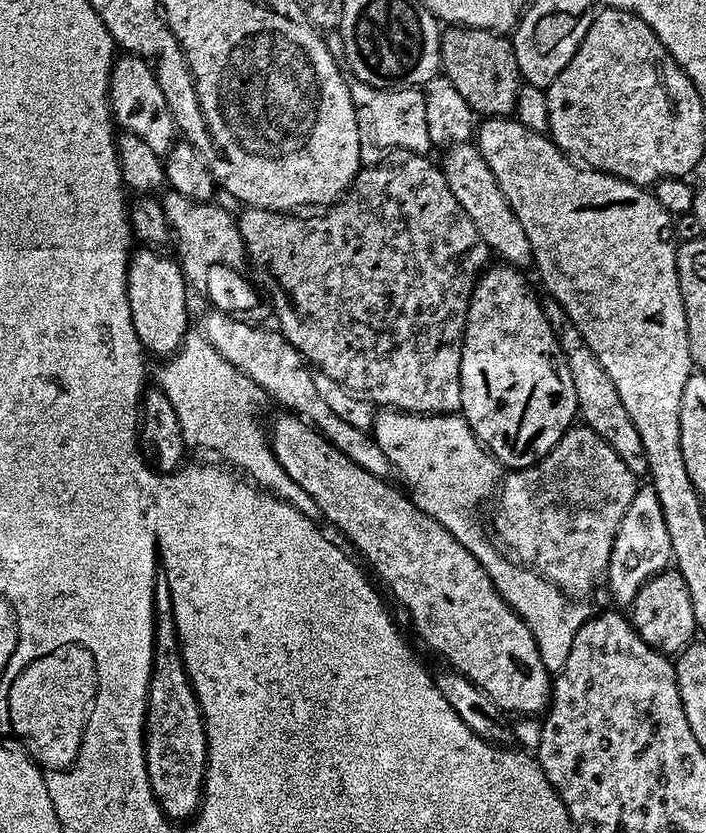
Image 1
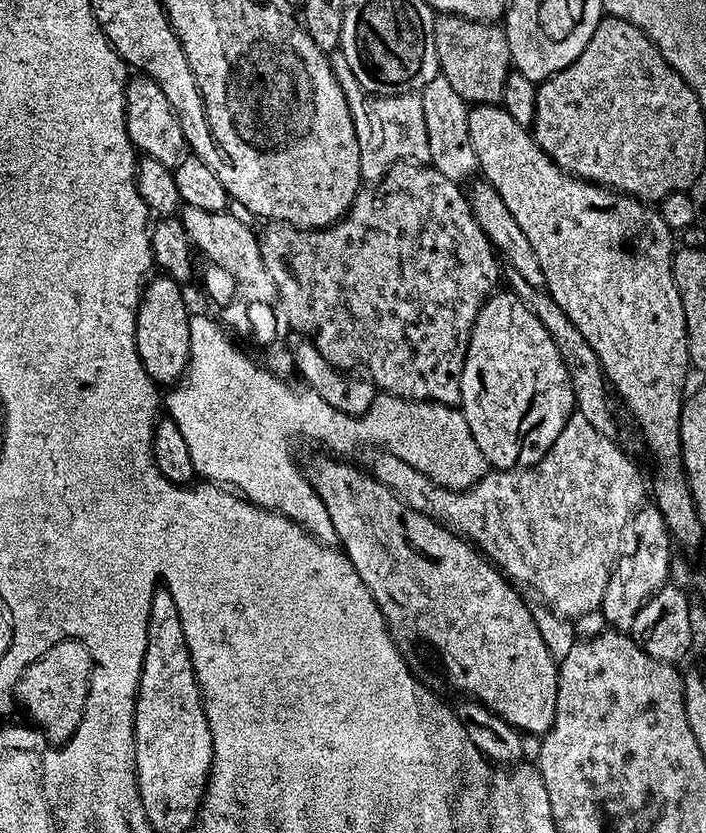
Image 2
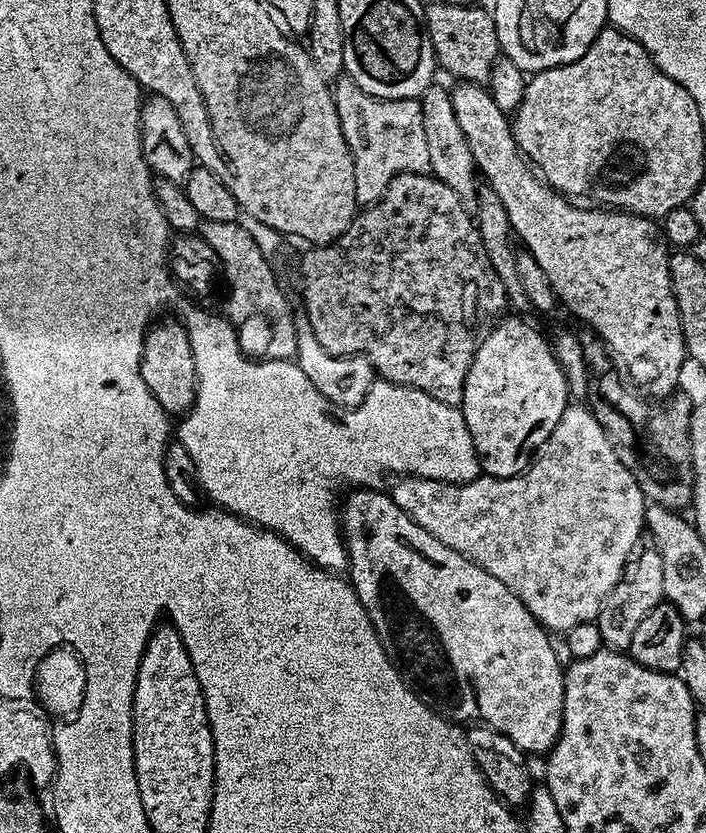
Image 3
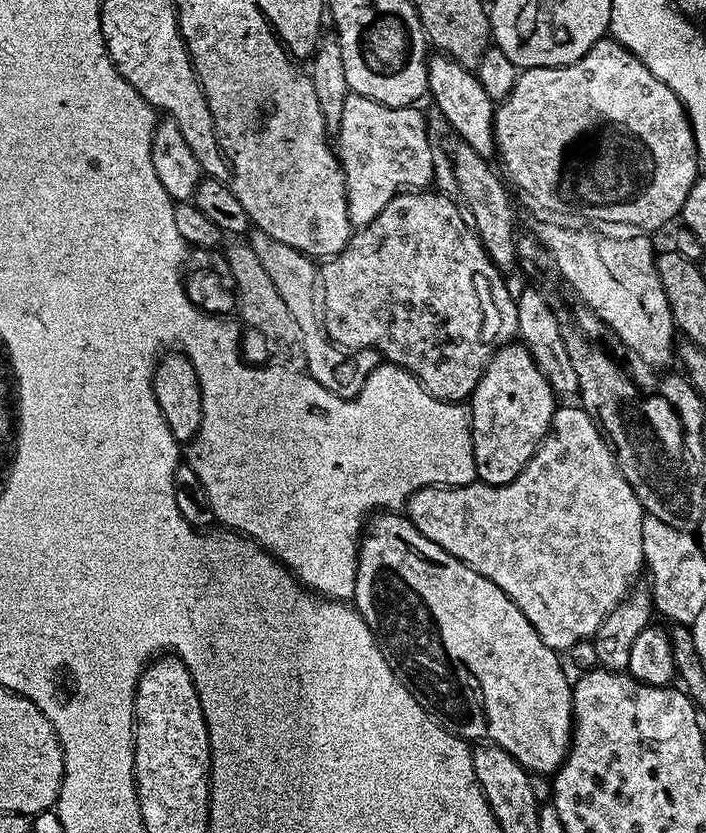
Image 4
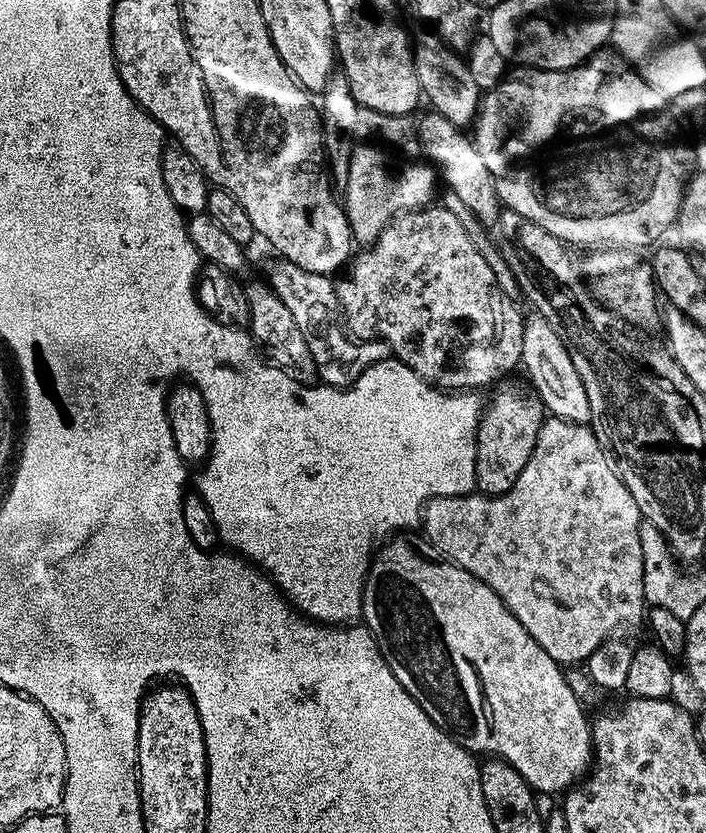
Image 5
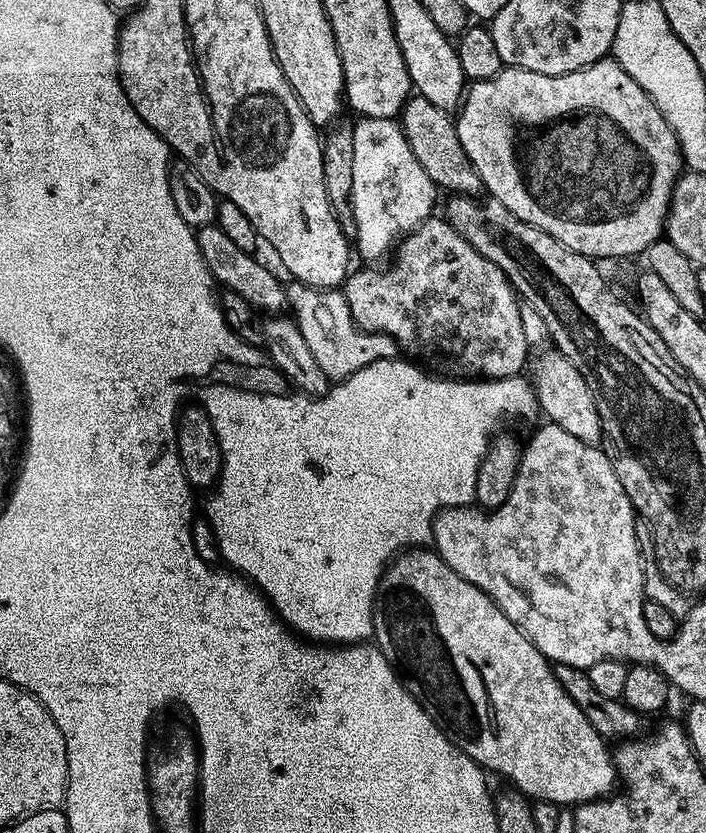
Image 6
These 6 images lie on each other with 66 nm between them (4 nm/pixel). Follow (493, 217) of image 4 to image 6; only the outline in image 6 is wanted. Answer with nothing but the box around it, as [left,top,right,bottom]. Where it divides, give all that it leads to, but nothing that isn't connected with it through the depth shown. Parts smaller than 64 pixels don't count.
[398,94,481,194]

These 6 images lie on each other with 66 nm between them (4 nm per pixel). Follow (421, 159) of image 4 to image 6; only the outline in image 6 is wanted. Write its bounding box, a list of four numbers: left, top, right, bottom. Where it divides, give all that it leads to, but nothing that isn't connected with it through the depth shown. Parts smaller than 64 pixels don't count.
[351,116,438,262]

